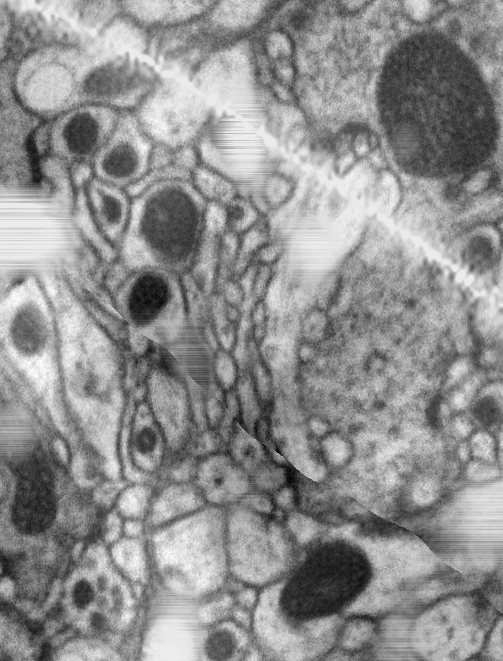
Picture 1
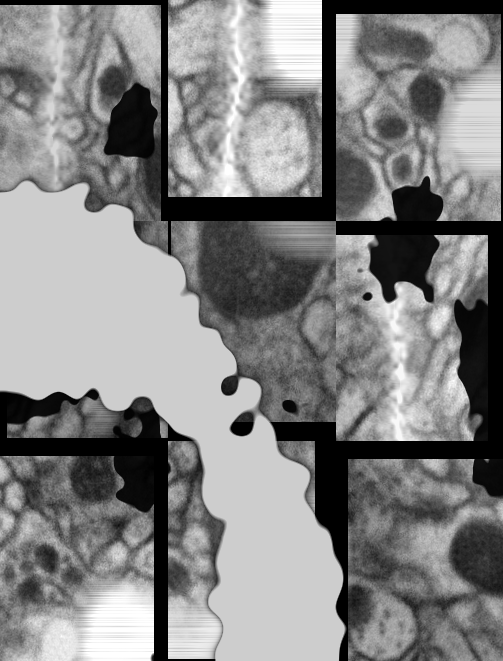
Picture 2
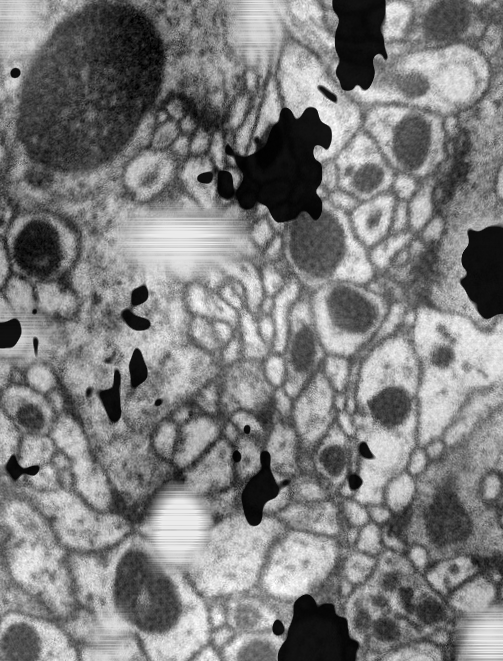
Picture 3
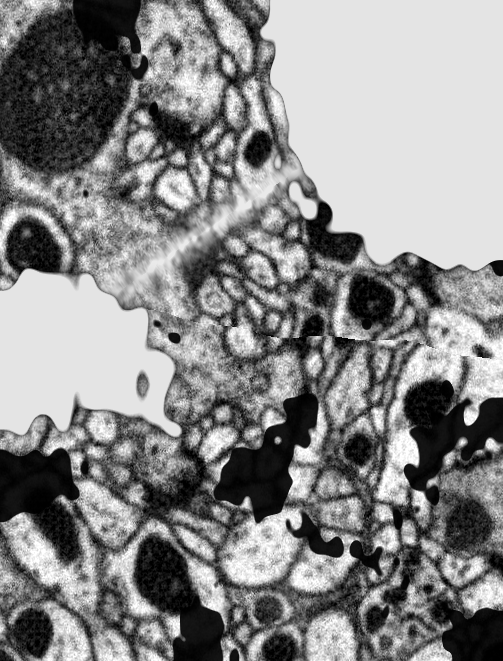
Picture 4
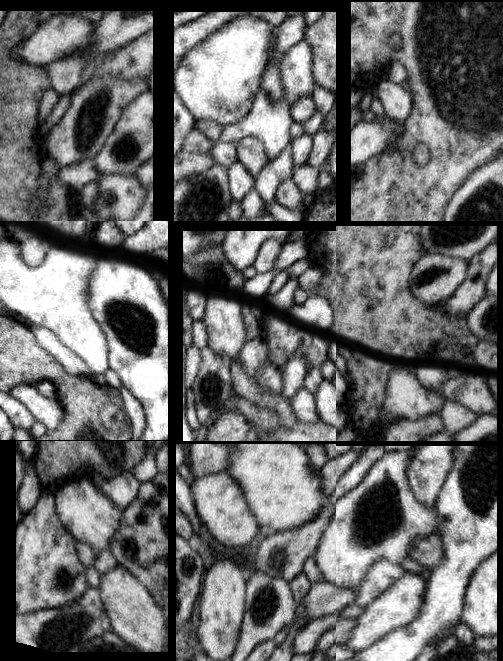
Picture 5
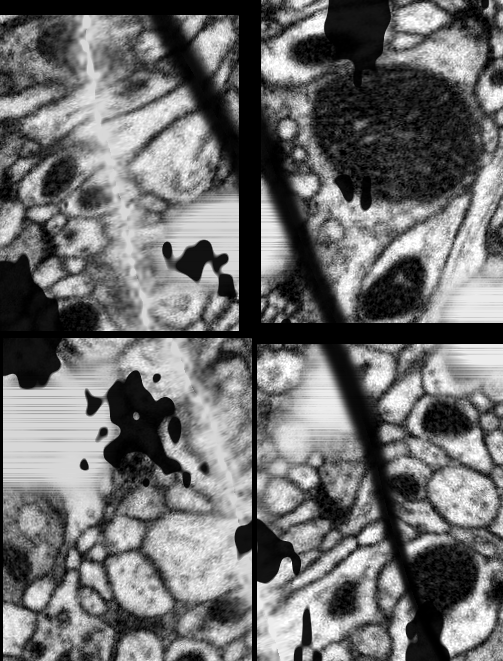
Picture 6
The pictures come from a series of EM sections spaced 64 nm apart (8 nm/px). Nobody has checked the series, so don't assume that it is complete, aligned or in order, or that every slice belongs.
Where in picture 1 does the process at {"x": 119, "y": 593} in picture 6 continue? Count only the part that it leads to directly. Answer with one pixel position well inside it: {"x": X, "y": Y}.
{"x": 191, "y": 556}

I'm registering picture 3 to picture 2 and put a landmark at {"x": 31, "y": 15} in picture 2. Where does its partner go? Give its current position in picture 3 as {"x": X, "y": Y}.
{"x": 201, "y": 39}

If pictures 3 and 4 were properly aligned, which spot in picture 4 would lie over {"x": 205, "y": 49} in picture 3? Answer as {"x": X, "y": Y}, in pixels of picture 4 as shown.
{"x": 174, "y": 60}

